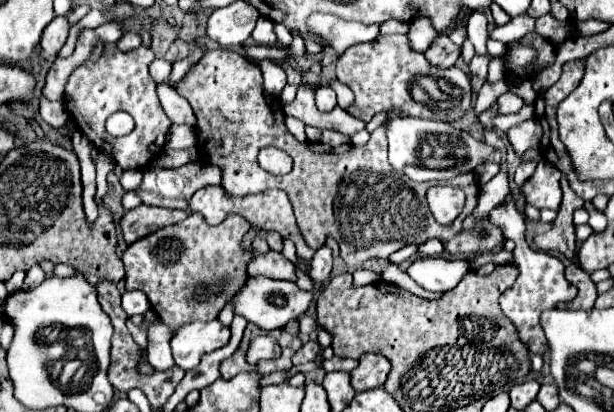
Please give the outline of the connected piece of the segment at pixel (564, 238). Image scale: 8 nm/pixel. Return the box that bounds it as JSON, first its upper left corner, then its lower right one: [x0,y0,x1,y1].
[535,175,583,263]

